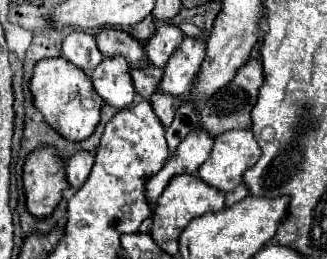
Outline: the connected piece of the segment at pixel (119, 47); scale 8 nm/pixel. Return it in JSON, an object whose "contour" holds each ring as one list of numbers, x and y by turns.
{"contour":[[103,28,97,36,97,46,103,56,123,56,129,68,145,68,145,48,131,34,115,28]]}

